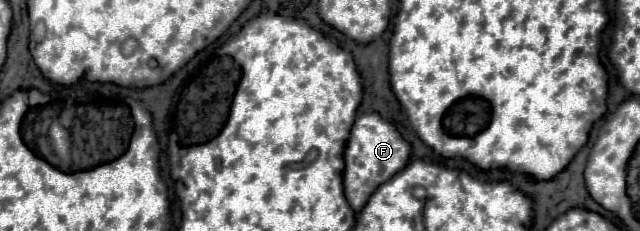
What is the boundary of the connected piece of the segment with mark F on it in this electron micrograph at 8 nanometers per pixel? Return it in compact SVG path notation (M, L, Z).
M362 114L354 126L344 152L346 170L344 170L344 194L354 212L360 212L368 202L370 194L384 182L388 182L394 174L398 174L410 158L410 144L402 138L398 128L384 120L380 114Z

